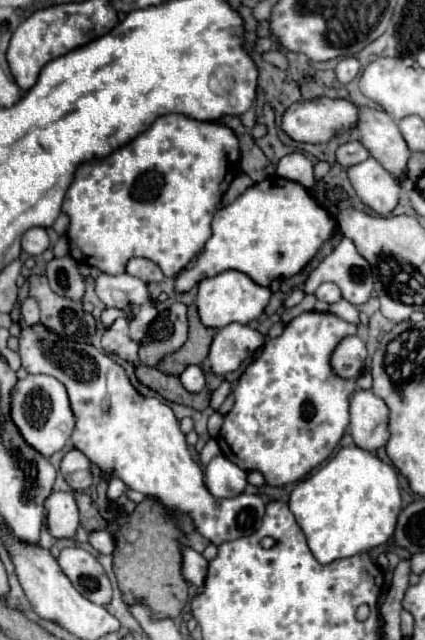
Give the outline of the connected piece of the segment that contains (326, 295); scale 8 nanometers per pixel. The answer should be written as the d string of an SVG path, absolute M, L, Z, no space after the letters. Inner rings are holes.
M324 282L324 284L320 284L314 296L316 296L318 300L328 302L328 304L334 304L334 302L338 302L338 300L342 298L342 296L340 296L340 288L338 288L334 282Z

